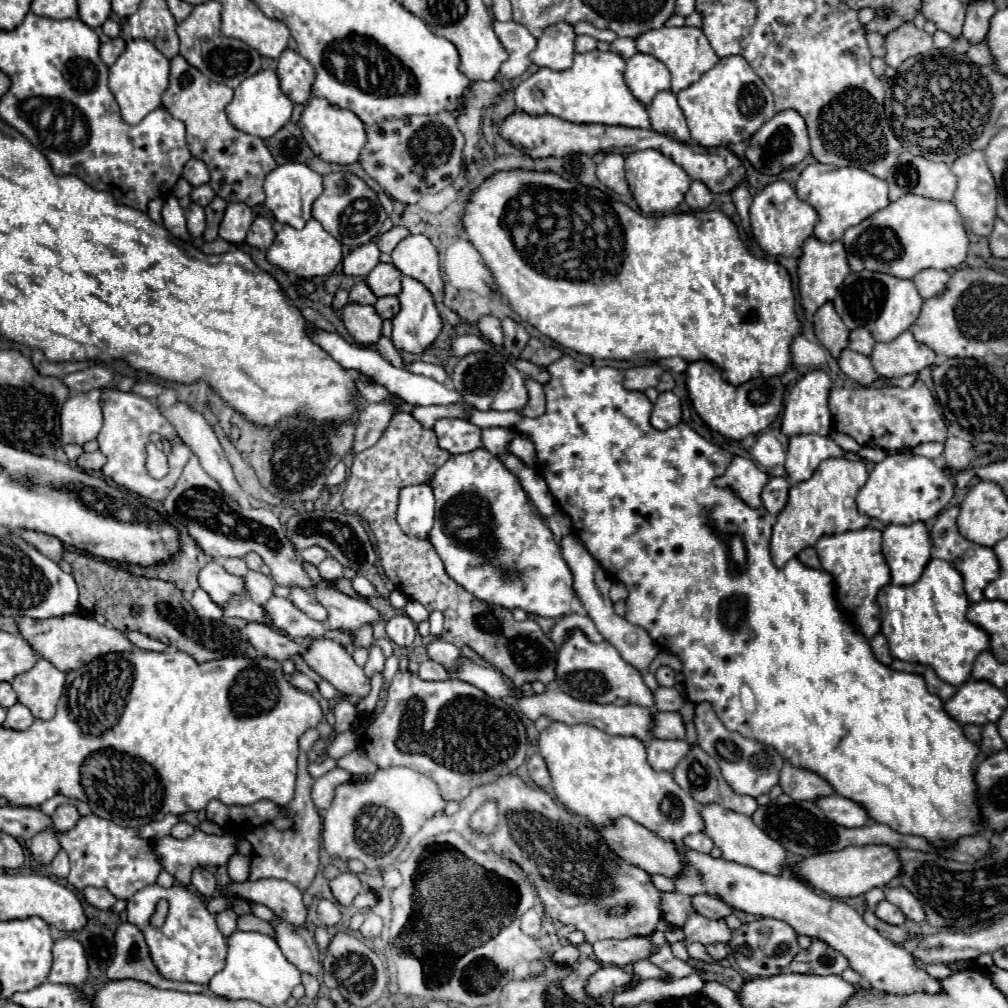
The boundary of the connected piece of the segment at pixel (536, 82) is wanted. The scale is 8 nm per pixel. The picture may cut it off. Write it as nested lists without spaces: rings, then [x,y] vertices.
[[[592,50],[576,54],[574,64],[568,70],[556,72],[540,68],[530,78],[522,80],[516,88],[516,108],[532,116],[552,114],[576,124],[608,124],[628,128],[650,128],[646,106],[642,106],[624,82],[626,62],[614,52]]]

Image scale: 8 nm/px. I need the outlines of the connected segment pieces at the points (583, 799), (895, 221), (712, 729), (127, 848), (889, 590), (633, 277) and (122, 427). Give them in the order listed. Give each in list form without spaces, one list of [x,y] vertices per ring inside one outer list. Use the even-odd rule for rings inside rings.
[[[552,720],[548,728],[540,732],[538,738],[540,754],[544,756],[548,764],[548,772],[552,776],[552,786],[556,798],[574,814],[588,818],[596,826],[610,826],[620,816],[628,816],[636,820],[638,824],[644,824],[646,828],[652,828],[652,832],[660,832],[666,840],[676,840],[676,844],[682,844],[684,836],[702,832],[704,820],[700,816],[700,806],[684,792],[672,778],[670,772],[656,772],[646,762],[646,746],[632,738],[632,736],[610,736],[606,732],[600,732],[598,728],[590,724],[576,724],[568,726],[564,722]]]
[[[906,194],[890,202],[884,210],[862,220],[844,232],[842,244],[846,248],[852,272],[872,270],[896,278],[914,278],[920,270],[958,268],[966,260],[968,236],[962,216],[952,202],[928,200],[916,194]]]
[[[698,704],[696,706],[696,718],[694,718],[696,730],[698,730],[698,746],[708,752],[724,772],[724,780],[730,784],[734,792],[746,794],[746,796],[760,796],[770,792],[772,786],[778,784],[778,774],[784,764],[784,758],[772,748],[758,740],[750,740],[740,736],[738,732],[726,730],[726,726],[718,720],[710,704]]]
[[[94,814],[80,818],[72,832],[58,836],[70,858],[70,874],[66,880],[76,890],[86,886],[106,886],[118,900],[128,900],[144,886],[154,884],[162,870],[156,856],[152,856],[152,842],[142,840],[134,828],[122,828]]]
[[[930,560],[916,584],[884,586],[877,596],[880,607],[881,633],[888,638],[892,658],[932,666],[936,674],[960,686],[970,678],[976,656],[988,650],[988,634],[966,620],[968,598],[962,576],[946,560]]]
[[[516,168],[516,170],[494,172],[470,194],[470,200],[462,214],[462,228],[464,228],[468,242],[480,252],[484,264],[488,266],[496,292],[508,300],[510,308],[524,322],[528,322],[530,326],[540,330],[544,336],[558,342],[562,348],[570,348],[578,354],[584,354],[590,358],[602,358],[602,360],[652,362],[654,354],[656,354],[656,358],[680,356],[686,362],[706,360],[706,362],[714,364],[716,368],[720,368],[720,374],[734,386],[744,384],[752,378],[760,378],[760,376],[762,378],[780,376],[790,368],[790,344],[792,344],[794,336],[798,336],[802,332],[802,326],[794,314],[794,292],[792,292],[790,276],[780,264],[754,258],[750,252],[746,252],[744,244],[740,242],[734,222],[718,210],[644,216],[622,202],[608,200],[608,196],[604,192],[600,192],[598,188],[564,180],[562,176],[558,176],[554,172]]]
[[[106,388],[104,396],[100,396],[100,406],[102,406],[102,414],[104,414],[104,426],[96,440],[100,444],[100,452],[106,456],[106,464],[104,464],[102,472],[108,478],[112,478],[114,484],[122,486],[124,490],[128,490],[136,496],[142,496],[142,498],[162,502],[168,496],[168,492],[174,488],[178,476],[182,474],[182,468],[192,454],[190,448],[180,440],[174,426],[162,416],[162,412],[146,398],[140,398],[132,392],[118,392],[118,390]],[[152,434],[160,434],[172,446],[172,450],[168,454],[170,470],[162,480],[152,478],[146,470],[146,444]]]

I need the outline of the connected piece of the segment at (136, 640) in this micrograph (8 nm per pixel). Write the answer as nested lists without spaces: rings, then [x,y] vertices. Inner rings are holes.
[[[128,632],[126,636],[134,646],[138,646],[142,650],[154,650],[154,652],[166,652],[168,650],[168,644],[164,644],[164,642],[156,640],[156,638],[150,638],[150,636],[142,634],[142,632]]]

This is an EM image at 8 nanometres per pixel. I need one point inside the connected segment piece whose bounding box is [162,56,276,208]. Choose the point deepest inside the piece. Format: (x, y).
(238, 162)

